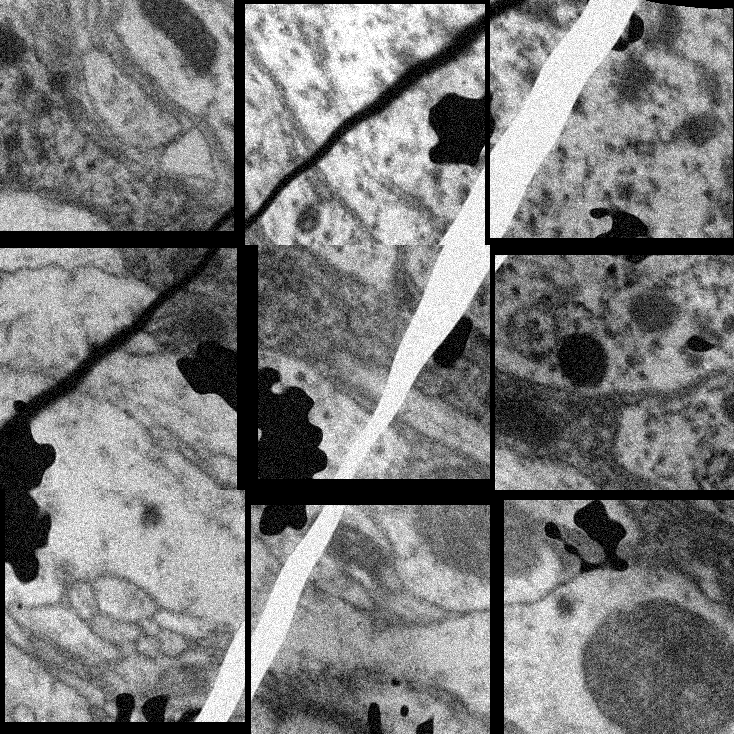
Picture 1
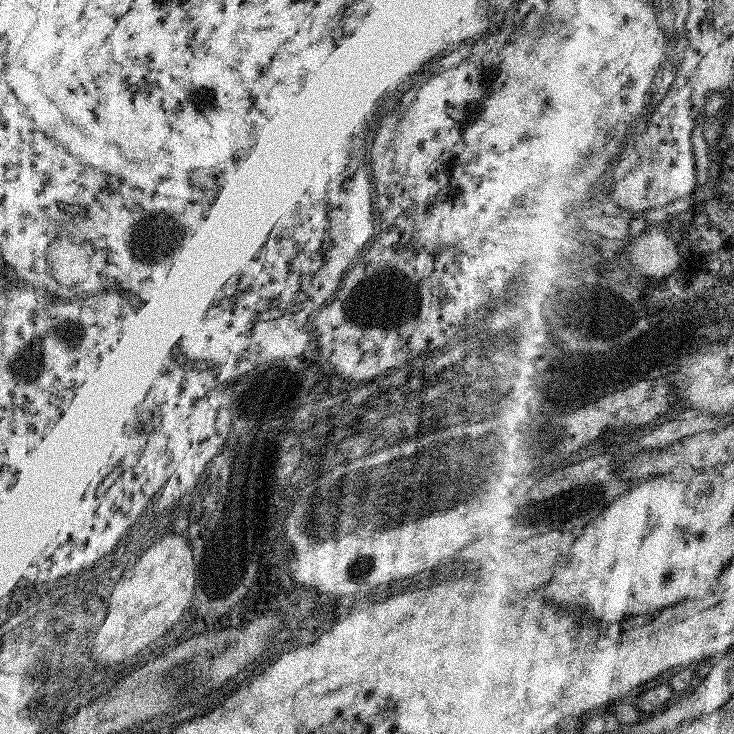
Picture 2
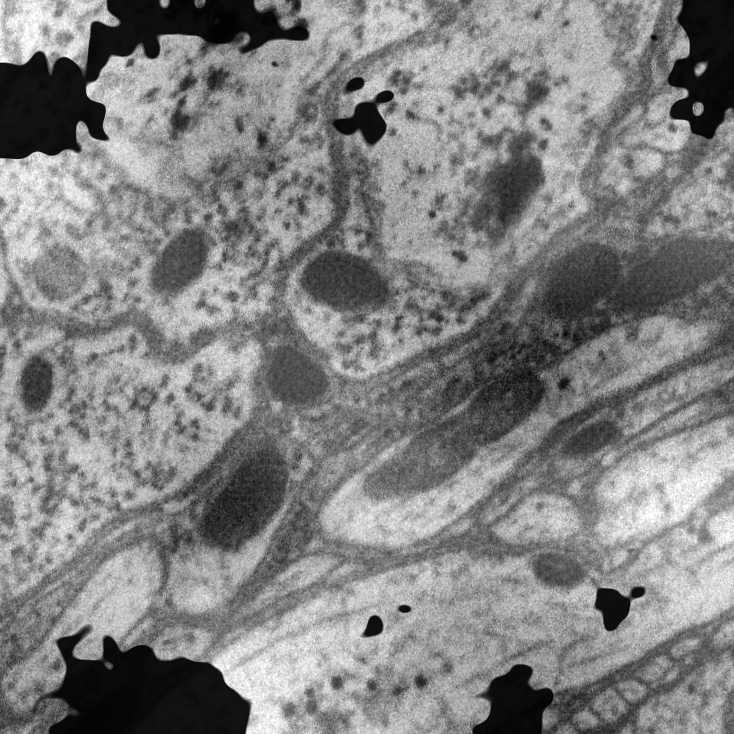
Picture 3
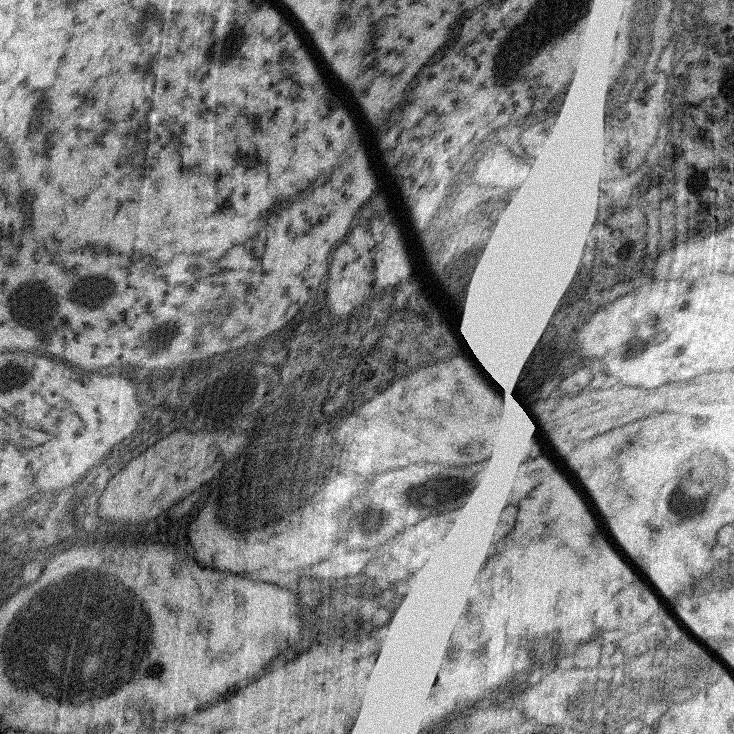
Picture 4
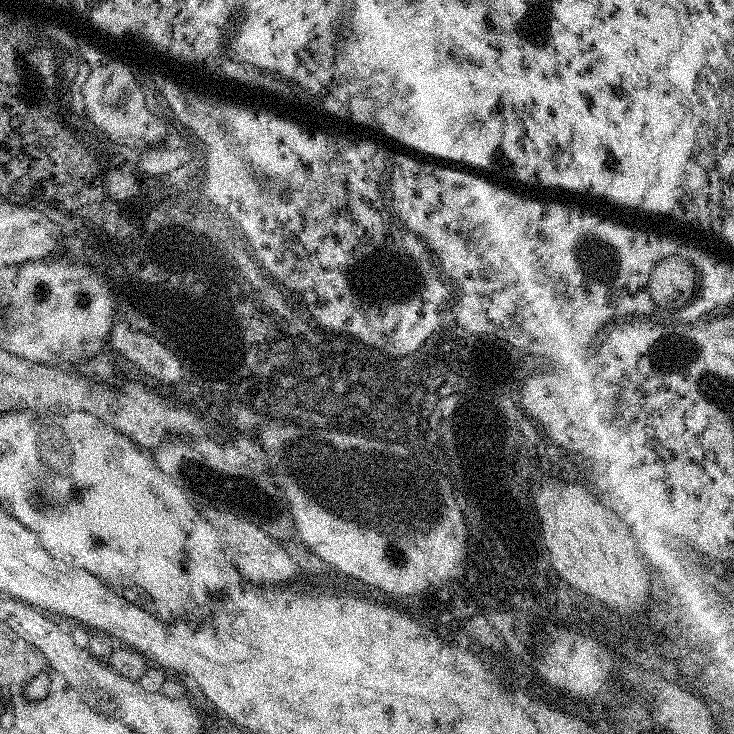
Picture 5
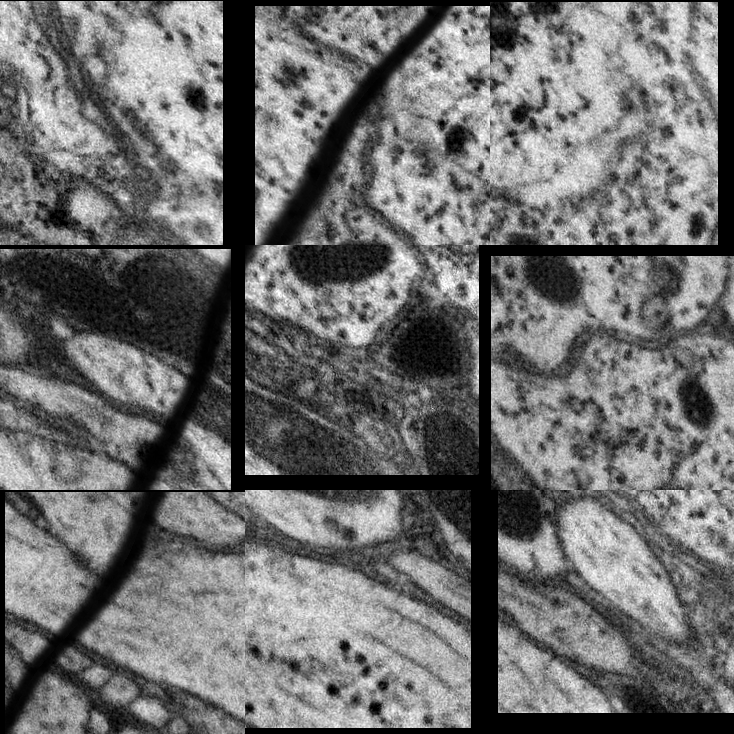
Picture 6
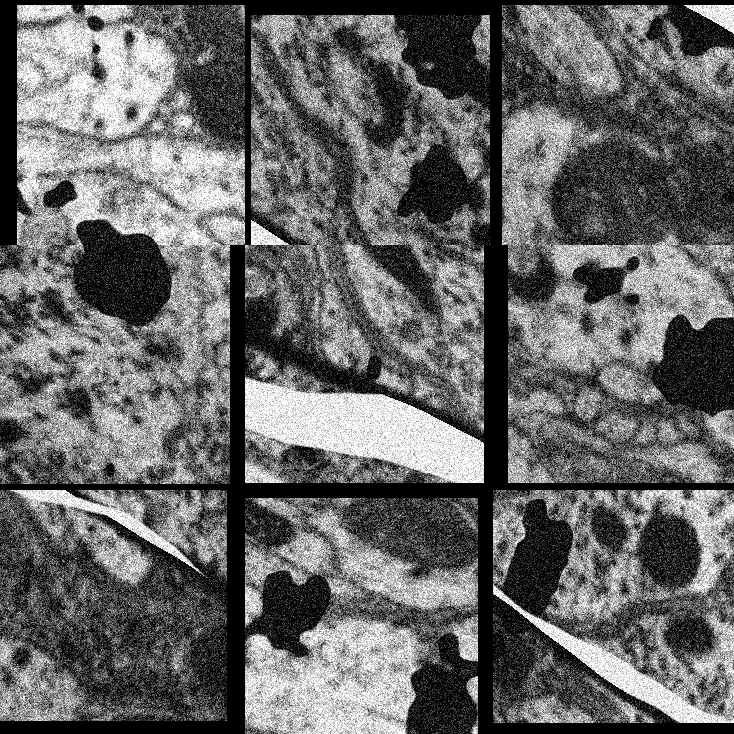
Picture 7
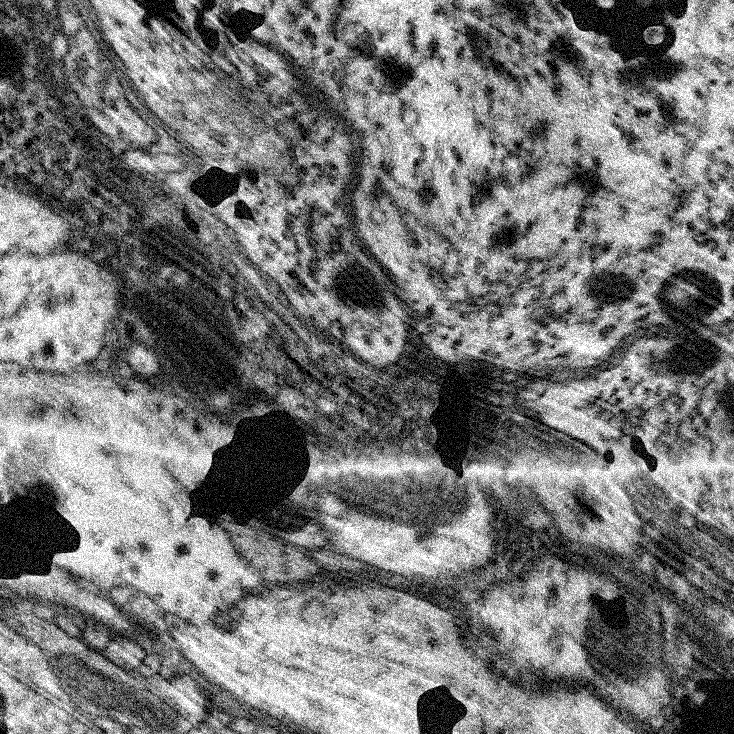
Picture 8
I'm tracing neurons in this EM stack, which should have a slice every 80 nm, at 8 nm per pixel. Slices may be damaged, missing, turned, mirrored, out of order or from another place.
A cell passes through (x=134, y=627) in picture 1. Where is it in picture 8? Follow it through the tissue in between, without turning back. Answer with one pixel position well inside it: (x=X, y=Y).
(x=124, y=651)

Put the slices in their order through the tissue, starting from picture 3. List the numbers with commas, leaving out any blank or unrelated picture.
3, 6, 2, 5, 8, 7, 4, 1

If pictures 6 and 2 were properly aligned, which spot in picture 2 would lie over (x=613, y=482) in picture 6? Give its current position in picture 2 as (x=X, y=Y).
(x=149, y=466)

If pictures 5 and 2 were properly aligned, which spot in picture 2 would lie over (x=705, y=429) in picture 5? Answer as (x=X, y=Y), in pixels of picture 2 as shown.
(x=26, y=418)

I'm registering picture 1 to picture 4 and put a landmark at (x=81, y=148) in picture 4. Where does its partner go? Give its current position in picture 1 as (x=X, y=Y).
(x=646, y=157)

